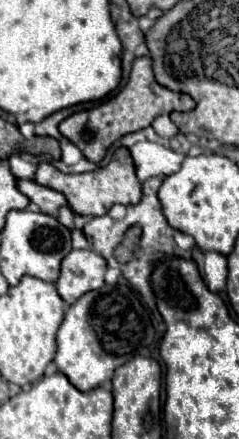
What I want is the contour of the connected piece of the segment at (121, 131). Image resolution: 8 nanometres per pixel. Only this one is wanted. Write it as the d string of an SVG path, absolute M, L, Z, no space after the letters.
M143 56L143 58L135 58L133 62L133 70L129 76L127 86L113 98L105 100L99 106L89 108L87 112L81 110L77 114L71 114L69 118L65 118L59 124L59 132L71 140L87 160L91 162L101 162L103 156L107 154L107 148L119 140L125 134L137 132L141 128L147 128L157 116L161 114L171 114L173 110L179 112L189 112L195 108L195 102L191 96L187 94L179 94L179 92L171 92L165 86L157 84L153 78L153 70L151 70L151 58Z

